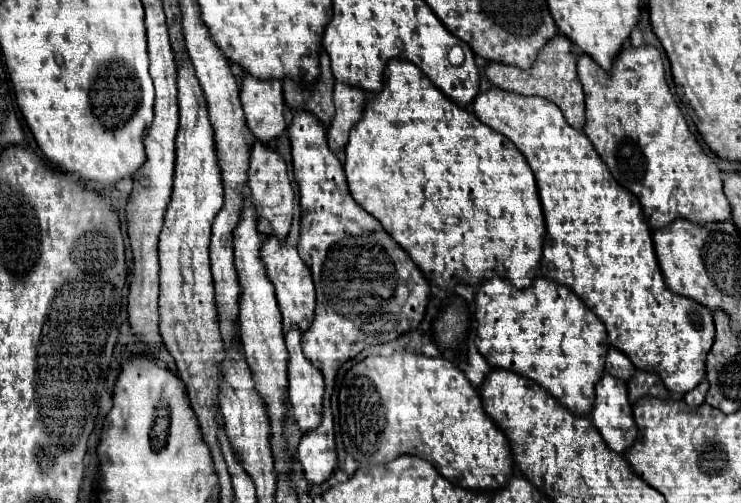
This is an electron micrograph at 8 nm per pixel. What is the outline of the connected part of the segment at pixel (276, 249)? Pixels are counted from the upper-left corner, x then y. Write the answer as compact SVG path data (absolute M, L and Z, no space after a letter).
M265 235L263 247L261 247L263 263L267 267L267 277L275 285L275 297L283 315L283 329L289 329L289 325L297 323L301 331L305 331L313 321L315 311L315 287L311 279L311 271L303 263L303 259L297 253L297 245L291 245L287 239L277 239L273 235Z

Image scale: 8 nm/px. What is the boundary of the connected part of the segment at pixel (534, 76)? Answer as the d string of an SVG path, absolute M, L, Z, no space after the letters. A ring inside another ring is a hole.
M559 33L537 53L537 59L531 65L531 69L519 69L513 65L491 61L485 65L485 75L499 89L517 91L521 95L539 95L549 101L555 101L555 105L563 111L567 123L581 131L585 125L585 101L583 101L585 97L583 97L583 87L579 83L577 69L575 69L579 53L581 49L573 41L569 41L565 35Z

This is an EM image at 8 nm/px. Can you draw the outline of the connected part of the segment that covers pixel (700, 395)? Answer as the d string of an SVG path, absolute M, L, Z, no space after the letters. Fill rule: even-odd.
M703 379L695 389L691 389L689 393L685 393L685 397L683 397L683 399L685 399L685 403L687 403L687 405L701 405L701 403L703 403L703 399L705 399L707 387L709 387L709 385L707 385L707 381Z

